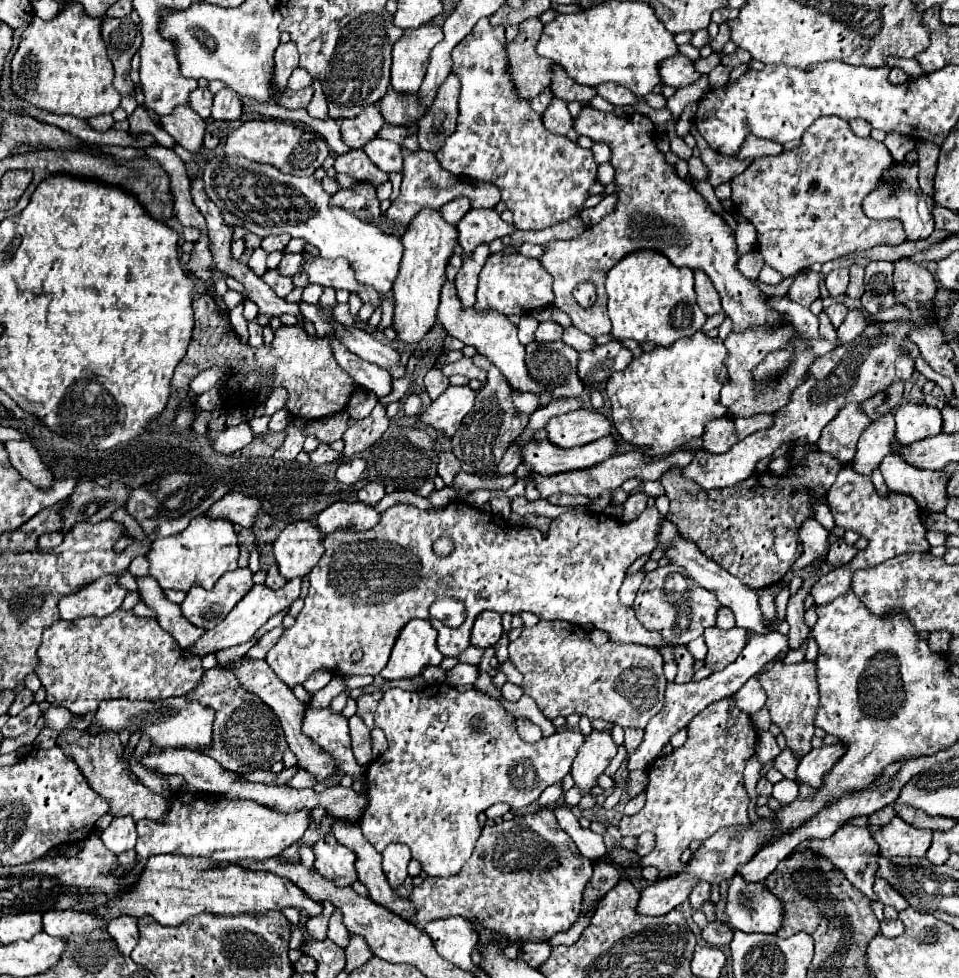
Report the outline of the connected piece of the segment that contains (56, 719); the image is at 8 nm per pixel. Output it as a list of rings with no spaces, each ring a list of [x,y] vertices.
[[[50,705],[50,709],[44,713],[44,719],[46,719],[46,725],[58,733],[70,729],[70,723],[76,719],[74,715],[70,715],[66,709],[62,707],[54,707]]]

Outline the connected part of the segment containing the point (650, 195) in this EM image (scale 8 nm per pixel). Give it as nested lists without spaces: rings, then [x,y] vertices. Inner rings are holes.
[[[586,105],[574,117],[574,129],[578,135],[586,135],[592,141],[610,145],[610,163],[616,171],[614,195],[618,197],[618,203],[616,209],[604,215],[592,231],[584,231],[582,235],[566,241],[548,241],[544,253],[538,257],[542,267],[554,277],[554,307],[568,313],[572,325],[590,337],[610,333],[610,319],[606,313],[608,299],[604,299],[606,273],[628,253],[646,249],[664,253],[676,267],[702,269],[718,289],[722,297],[722,309],[734,321],[734,331],[744,331],[750,325],[762,325],[766,321],[780,323],[786,319],[786,315],[770,309],[766,305],[766,295],[754,285],[754,281],[746,279],[736,269],[738,255],[732,229],[722,217],[718,217],[718,213],[710,209],[706,199],[692,185],[688,185],[688,181],[680,179],[674,167],[666,163],[664,155],[656,149],[656,129],[648,117],[640,113],[618,117],[612,111],[602,113]],[[588,279],[596,285],[598,299],[594,307],[580,313],[572,291],[578,283]]]

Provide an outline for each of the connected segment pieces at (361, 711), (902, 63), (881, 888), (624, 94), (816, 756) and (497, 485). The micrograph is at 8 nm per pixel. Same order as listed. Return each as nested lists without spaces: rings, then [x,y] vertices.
[[[378,691],[378,693],[374,693],[374,695],[360,695],[360,697],[356,699],[356,703],[358,703],[358,717],[360,717],[370,729],[374,729],[374,719],[372,719],[372,715],[374,715],[374,711],[376,711],[376,707],[378,707],[380,697],[382,697],[382,693]]]
[[[890,59],[888,65],[890,67],[894,67],[894,65],[900,67],[906,73],[908,79],[916,79],[916,77],[920,77],[924,73],[922,67],[920,67],[920,63],[916,59]]]
[[[880,877],[874,879],[874,893],[878,895],[878,901],[880,901],[880,903],[892,905],[896,911],[902,911],[902,909],[908,907],[906,899],[904,899],[886,879],[880,879]]]
[[[600,83],[596,87],[596,93],[604,99],[608,99],[612,105],[616,107],[624,107],[624,105],[634,105],[636,99],[634,99],[634,93],[624,87],[624,85],[616,85],[616,83]]]
[[[822,745],[820,749],[812,749],[806,759],[798,765],[798,781],[810,783],[812,787],[822,787],[824,777],[830,773],[830,769],[838,763],[838,759],[846,753],[846,747],[840,745]]]
[[[461,471],[454,479],[453,488],[456,491],[475,491],[477,489],[502,489],[507,490],[516,483],[514,475],[506,477],[478,477],[472,473]]]

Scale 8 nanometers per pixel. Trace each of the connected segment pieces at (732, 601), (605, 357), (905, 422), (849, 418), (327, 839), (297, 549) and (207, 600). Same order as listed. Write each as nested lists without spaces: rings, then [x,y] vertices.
[[[666,521],[662,523],[662,535],[660,535],[660,545],[668,543],[670,549],[666,551],[666,557],[672,559],[672,563],[678,563],[682,567],[686,567],[686,571],[690,571],[690,577],[694,581],[700,583],[700,587],[708,589],[708,591],[714,591],[718,601],[732,609],[734,615],[736,615],[736,625],[750,631],[750,633],[756,633],[756,635],[764,635],[766,633],[766,625],[764,625],[764,615],[762,615],[762,609],[760,609],[760,603],[758,603],[758,591],[742,585],[738,579],[734,579],[730,573],[726,573],[722,567],[718,567],[718,563],[714,563],[712,559],[706,559],[706,555],[702,555],[698,551],[698,547],[694,547],[694,543],[688,543],[686,539],[682,539],[682,535],[678,535],[678,529]]]
[[[612,339],[606,345],[596,345],[590,351],[578,353],[578,377],[586,387],[596,387],[612,373],[622,371],[632,361],[632,351]]]
[[[906,403],[894,413],[896,417],[896,439],[900,443],[914,443],[942,431],[942,415],[936,407]]]
[[[846,405],[832,421],[822,429],[818,439],[818,449],[824,453],[842,459],[842,463],[850,463],[856,455],[856,443],[864,429],[870,425],[870,417],[862,413],[860,405]]]
[[[324,835],[322,839],[318,839],[312,845],[312,851],[316,855],[314,869],[326,879],[334,881],[338,887],[346,887],[356,881],[356,855],[348,847],[342,847],[332,835]]]
[[[312,521],[288,525],[274,543],[274,555],[282,577],[304,577],[324,553],[324,533]]]
[[[248,567],[228,571],[210,591],[194,585],[180,603],[182,615],[192,625],[208,631],[226,617],[226,613],[252,589],[252,585],[252,571]]]

